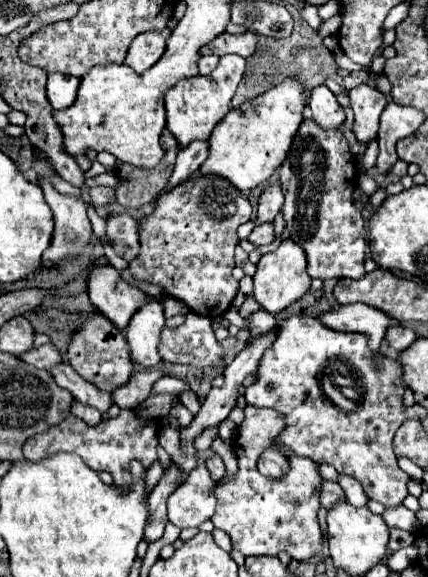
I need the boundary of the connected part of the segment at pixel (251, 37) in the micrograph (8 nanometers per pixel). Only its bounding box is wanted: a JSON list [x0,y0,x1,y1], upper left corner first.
[202,32,260,58]

